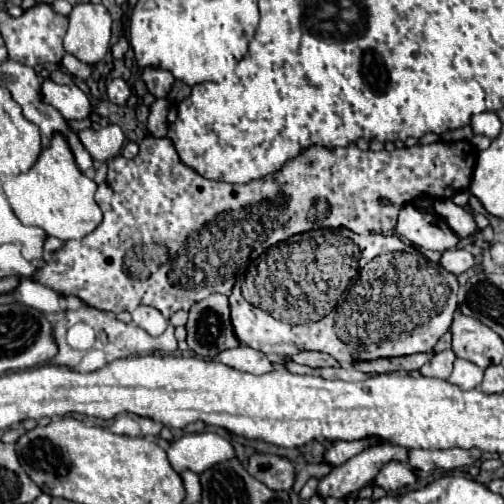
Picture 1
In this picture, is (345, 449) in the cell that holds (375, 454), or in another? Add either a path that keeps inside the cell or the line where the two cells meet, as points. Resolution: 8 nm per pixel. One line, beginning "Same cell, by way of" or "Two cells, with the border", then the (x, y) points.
Two cells, with the border (334, 467), (346, 463), (348, 459), (357, 455), (366, 447), (379, 442)

